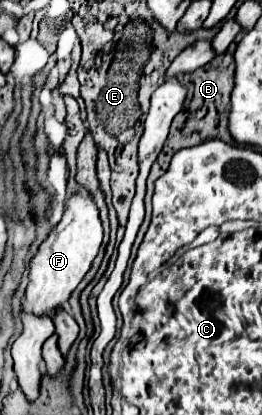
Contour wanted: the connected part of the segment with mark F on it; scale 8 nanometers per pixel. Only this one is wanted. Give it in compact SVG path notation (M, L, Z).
M82 189L80 193L72 195L66 201L62 221L54 227L50 237L40 245L36 257L30 261L30 283L26 287L26 299L24 299L26 311L38 317L42 315L54 317L54 313L62 309L64 303L68 303L72 291L90 271L92 261L98 255L100 243L102 243L102 223L98 217L98 209L92 197Z

